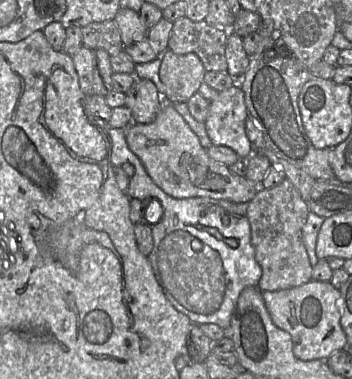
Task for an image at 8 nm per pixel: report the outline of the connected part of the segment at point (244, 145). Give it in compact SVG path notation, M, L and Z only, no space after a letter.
M238 82L219 92L210 102L204 122L212 144L231 148L242 160L249 158L253 149L245 130L247 117L244 93Z

